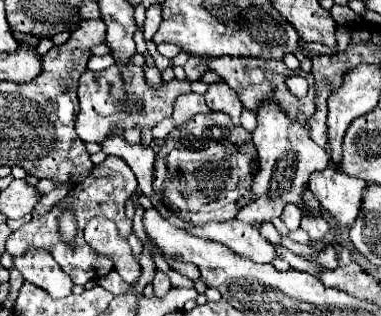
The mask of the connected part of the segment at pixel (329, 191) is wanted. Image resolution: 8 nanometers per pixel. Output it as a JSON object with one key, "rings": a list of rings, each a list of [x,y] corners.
{"rings":[[[333,167],[313,173],[309,187],[319,199],[321,207],[341,225],[351,227],[361,211],[361,195],[365,193],[365,181],[347,177]]]}

